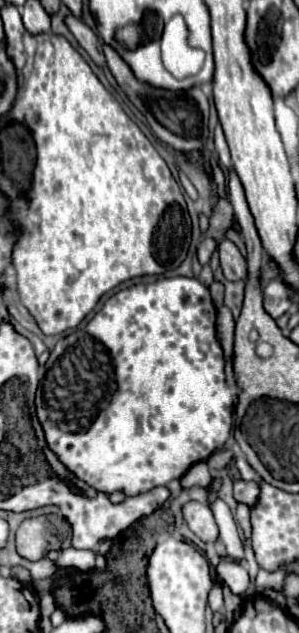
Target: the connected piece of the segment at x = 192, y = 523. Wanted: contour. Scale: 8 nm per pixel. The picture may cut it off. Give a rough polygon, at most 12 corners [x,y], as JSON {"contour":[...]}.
{"contour":[[200,502],[184,506],[190,530],[202,542],[218,540],[218,526],[208,506]]}

